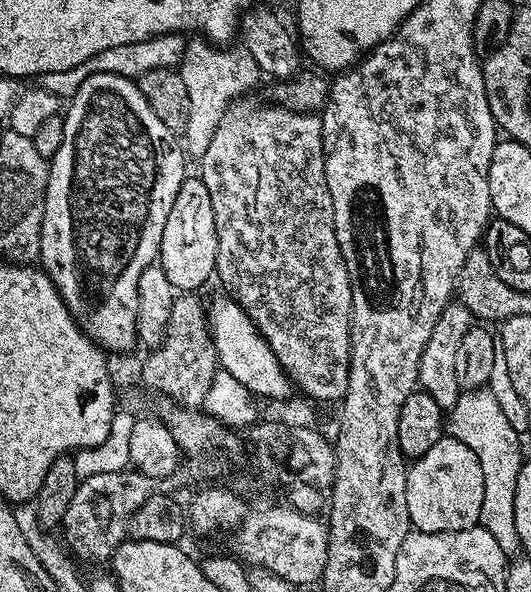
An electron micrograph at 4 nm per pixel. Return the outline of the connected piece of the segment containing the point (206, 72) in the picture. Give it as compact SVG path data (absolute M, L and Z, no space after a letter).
M188 48L183 55L181 72L185 79L185 91L189 91L189 123L181 134L182 152L188 162L202 162L205 151L209 151L209 142L213 139L213 131L217 131L217 123L227 106L236 97L251 91L261 80L261 72L257 63L246 51L239 53L217 53L207 49Z

